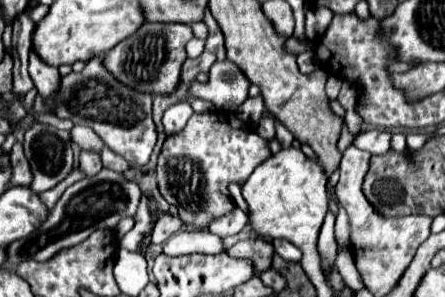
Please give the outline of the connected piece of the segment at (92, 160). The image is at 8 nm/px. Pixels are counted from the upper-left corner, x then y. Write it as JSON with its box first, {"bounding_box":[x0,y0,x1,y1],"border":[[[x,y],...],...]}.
{"bounding_box":[79,151,101,177],"border":[[[83,151],[83,153],[81,153],[79,171],[83,171],[85,177],[95,177],[95,175],[101,171],[101,157],[99,157],[97,153]]]}

